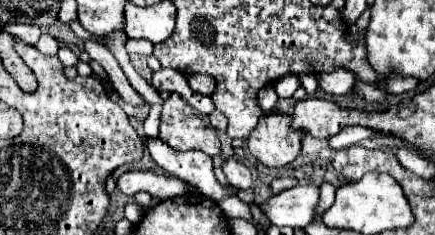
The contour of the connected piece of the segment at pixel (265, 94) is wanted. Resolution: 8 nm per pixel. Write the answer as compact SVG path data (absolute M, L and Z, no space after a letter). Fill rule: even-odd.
M268 85L268 89L260 89L260 97L256 97L256 99L260 101L260 109L262 109L262 113L270 113L270 111L274 109L274 105L276 105L278 95L276 95L274 87Z

